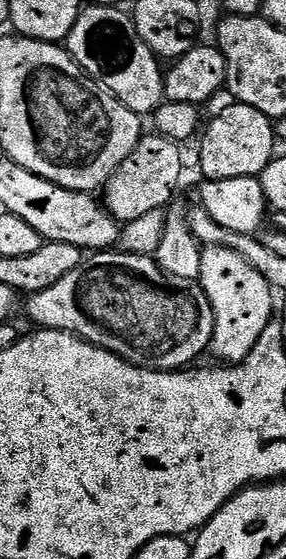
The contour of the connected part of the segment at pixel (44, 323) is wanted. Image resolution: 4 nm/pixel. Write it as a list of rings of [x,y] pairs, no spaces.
[[[123,250],[95,251],[83,259],[72,274],[64,274],[56,286],[29,293],[26,316],[39,329],[72,332],[81,340],[116,354],[137,368],[182,370],[193,365],[198,355],[209,349],[214,333],[212,306],[197,280],[169,276],[153,255],[134,255]]]

